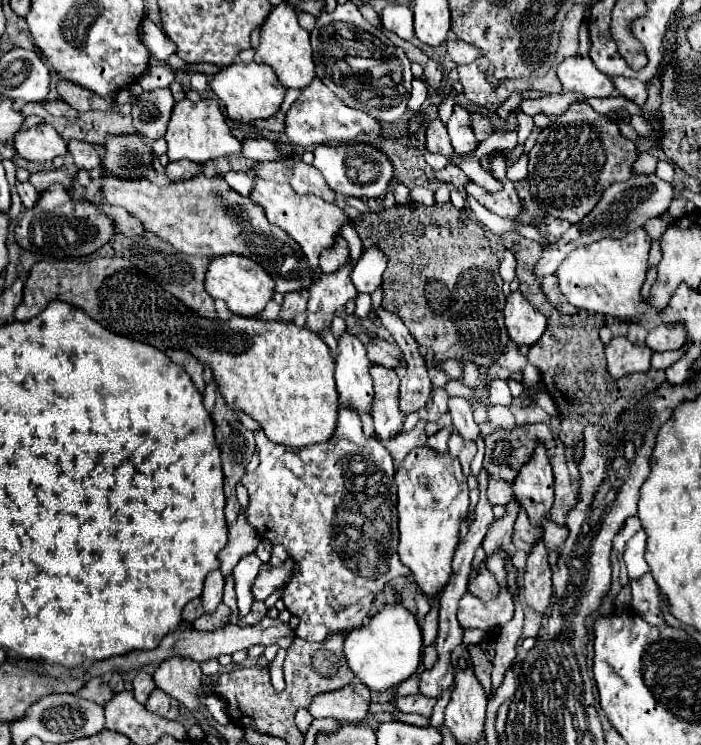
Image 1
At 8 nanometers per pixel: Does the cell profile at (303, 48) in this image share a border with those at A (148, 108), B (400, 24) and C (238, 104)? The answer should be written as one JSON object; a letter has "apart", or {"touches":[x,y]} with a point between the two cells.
{"A":"apart","B":"apart","C":{"touches":[274,72]}}

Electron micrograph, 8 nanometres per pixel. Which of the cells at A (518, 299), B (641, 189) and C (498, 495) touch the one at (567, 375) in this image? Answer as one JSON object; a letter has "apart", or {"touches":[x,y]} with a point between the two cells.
{"A":{"touches":[538,311]},"B":{"touches":[536,264]},"C":"apart"}

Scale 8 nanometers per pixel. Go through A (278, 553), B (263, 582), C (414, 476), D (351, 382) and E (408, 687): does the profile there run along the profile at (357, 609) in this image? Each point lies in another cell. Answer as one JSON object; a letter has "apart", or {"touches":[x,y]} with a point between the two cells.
{"A":{"touches":[283,546]},"B":{"touches":[291,573]},"C":{"touches":[397,524]},"D":{"touches":[350,410]},"E":"apart"}

